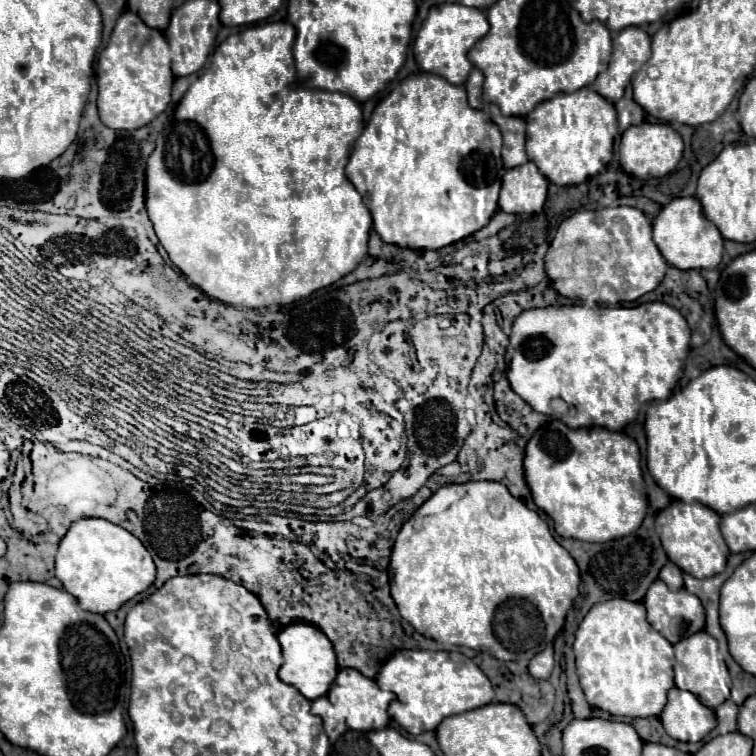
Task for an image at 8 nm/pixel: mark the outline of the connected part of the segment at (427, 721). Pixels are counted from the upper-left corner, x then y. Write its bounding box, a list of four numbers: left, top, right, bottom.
[376,652,494,736]

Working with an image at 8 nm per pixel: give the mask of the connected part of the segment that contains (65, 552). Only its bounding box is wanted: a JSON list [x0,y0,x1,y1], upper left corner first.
[56,518,156,614]

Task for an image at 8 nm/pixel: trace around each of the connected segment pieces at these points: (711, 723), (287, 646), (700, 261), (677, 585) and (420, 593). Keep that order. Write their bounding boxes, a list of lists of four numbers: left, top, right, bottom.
[[660,688,718,742],[278,622,338,700],[654,198,724,270],[660,562,684,590],[390,482,581,662]]

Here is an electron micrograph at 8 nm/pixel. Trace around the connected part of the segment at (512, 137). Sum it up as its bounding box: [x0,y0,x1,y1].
[490,104,528,168]

